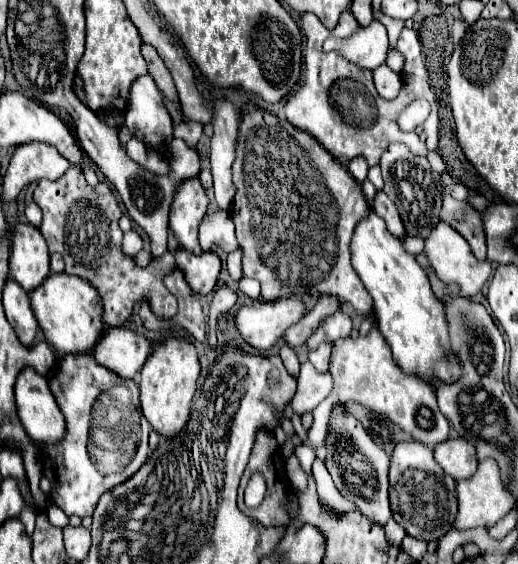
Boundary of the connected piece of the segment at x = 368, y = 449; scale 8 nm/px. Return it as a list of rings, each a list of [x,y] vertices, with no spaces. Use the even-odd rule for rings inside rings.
[[[342,406],[344,410],[334,410],[330,414],[330,428],[328,432],[334,436],[332,444],[326,446],[326,468],[338,488],[338,492],[350,500],[364,518],[374,524],[384,526],[390,518],[390,504],[388,504],[388,484],[386,484],[386,468],[388,468],[388,454],[370,438],[364,426]]]

